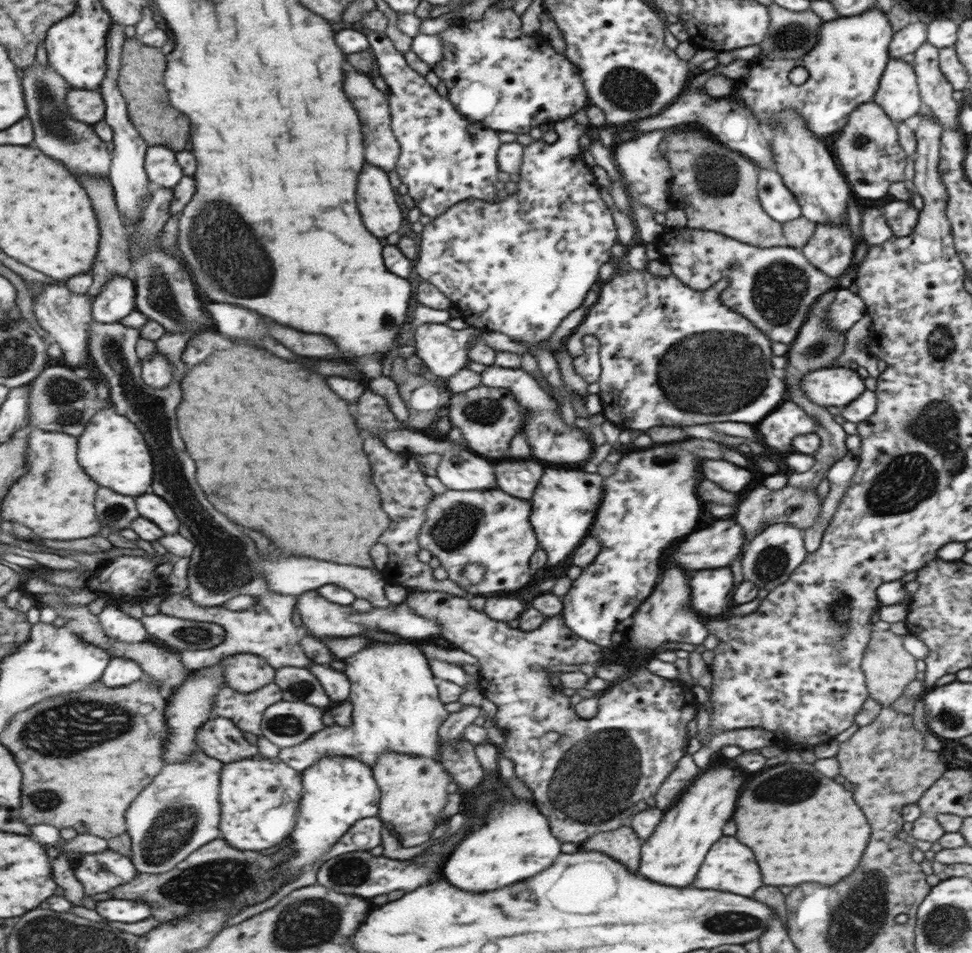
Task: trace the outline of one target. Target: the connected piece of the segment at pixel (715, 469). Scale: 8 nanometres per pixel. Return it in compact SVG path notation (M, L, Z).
M705 460L705 479L715 482L723 490L741 492L749 486L751 474L745 468L723 460Z

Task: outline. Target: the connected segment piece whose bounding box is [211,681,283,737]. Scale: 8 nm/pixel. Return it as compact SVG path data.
M226 681L215 697L215 708L211 708L215 716L231 719L245 732L259 737L263 735L261 720L271 705L283 700L283 689L273 682L247 694L231 688Z

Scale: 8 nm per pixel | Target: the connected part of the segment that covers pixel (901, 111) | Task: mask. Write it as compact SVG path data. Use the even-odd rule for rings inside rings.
M901 59L888 63L873 102L894 124L904 123L919 110L919 95L912 66Z

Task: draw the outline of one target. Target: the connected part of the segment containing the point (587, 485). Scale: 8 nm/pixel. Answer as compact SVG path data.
M543 470L543 476L533 490L530 501L533 506L533 530L536 531L537 542L541 542L541 550L547 554L547 566L559 565L581 542L597 506L600 506L601 498L604 498L604 481L605 478L597 473L587 474L581 470Z

